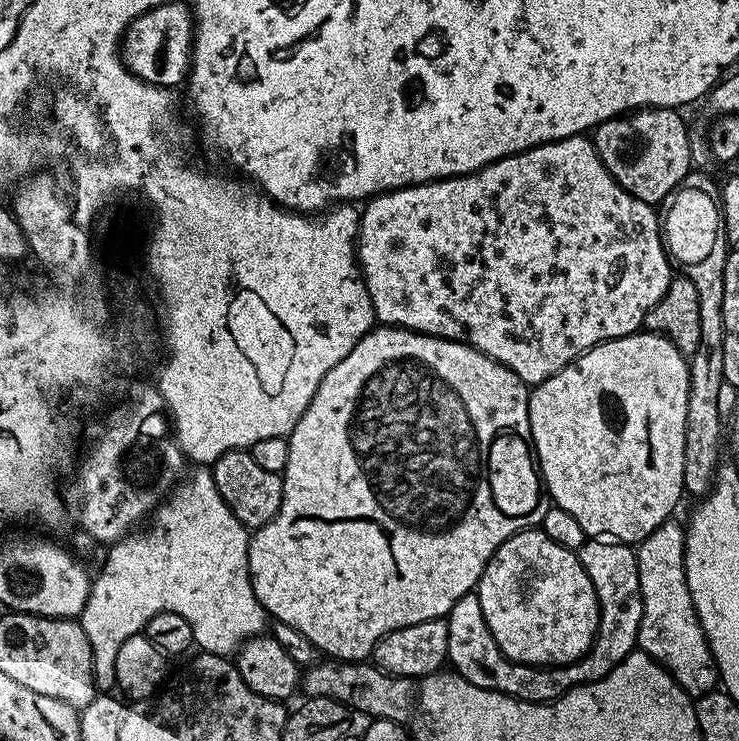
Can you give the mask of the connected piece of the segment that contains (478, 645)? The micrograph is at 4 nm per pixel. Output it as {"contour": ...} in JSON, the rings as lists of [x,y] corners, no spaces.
{"contour":[[[588,538],[578,549],[578,555],[590,582],[594,582],[596,596],[600,599],[600,629],[596,631],[596,641],[592,649],[574,664],[537,666],[535,664],[516,664],[502,650],[482,618],[482,606],[474,594],[463,596],[450,609],[448,621],[448,658],[457,676],[474,682],[479,688],[489,688],[507,696],[513,696],[535,704],[549,704],[562,694],[579,684],[589,684],[606,678],[618,662],[622,662],[632,652],[637,651],[638,626],[642,622],[642,598],[638,582],[638,562],[636,548],[622,544],[611,538]]]}

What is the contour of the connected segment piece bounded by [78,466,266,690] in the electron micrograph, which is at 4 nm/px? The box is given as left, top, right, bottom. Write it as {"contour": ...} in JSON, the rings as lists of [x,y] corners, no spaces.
{"contour":[[[204,466],[192,471],[168,493],[160,507],[152,513],[147,527],[133,531],[105,551],[108,553],[104,556],[100,573],[91,577],[92,589],[88,592],[86,606],[80,611],[78,619],[90,642],[97,689],[116,688],[114,662],[118,658],[122,642],[126,642],[126,638],[131,636],[141,635],[147,629],[150,618],[163,612],[178,614],[186,618],[186,622],[190,622],[192,642],[200,652],[225,658],[231,657],[245,640],[265,631],[266,613],[250,582],[249,529],[238,522],[238,518],[234,518],[230,506],[226,506],[222,494],[218,494],[218,486],[214,486],[211,471]]]}

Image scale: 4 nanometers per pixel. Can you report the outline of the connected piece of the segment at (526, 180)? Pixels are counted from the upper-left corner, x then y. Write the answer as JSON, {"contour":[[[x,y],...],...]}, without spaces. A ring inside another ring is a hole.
{"contour":[[[587,135],[571,136],[553,144],[543,144],[507,156],[468,176],[452,176],[449,180],[432,180],[428,184],[395,188],[393,192],[382,192],[371,197],[360,213],[356,259],[370,294],[370,302],[374,306],[374,314],[381,325],[408,328],[411,332],[468,344],[474,350],[494,358],[502,366],[514,370],[514,374],[518,374],[524,384],[535,386],[562,370],[562,366],[586,350],[607,340],[641,331],[646,314],[658,306],[658,301],[662,294],[666,294],[666,286],[670,286],[674,275],[673,265],[664,246],[662,220],[658,212],[656,216],[656,211],[653,205],[634,198],[622,190],[622,186],[618,186],[610,170],[606,170],[602,158],[598,158],[595,143]]]}

